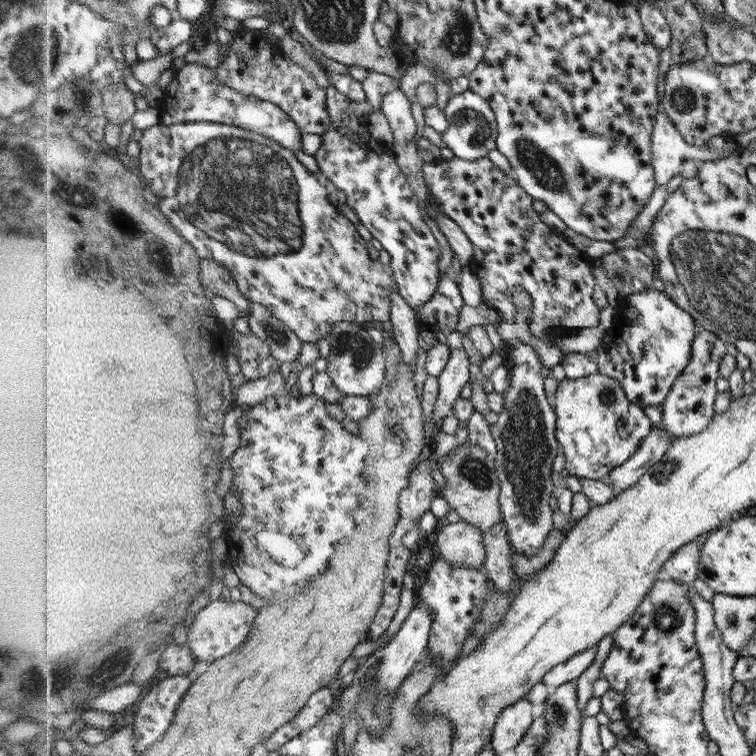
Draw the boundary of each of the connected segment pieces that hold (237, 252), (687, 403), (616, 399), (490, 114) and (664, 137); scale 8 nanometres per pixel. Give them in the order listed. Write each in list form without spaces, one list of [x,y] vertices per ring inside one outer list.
[[[160,122],[143,131],[140,145],[142,174],[147,180],[147,186],[160,199],[159,208],[171,224],[193,244],[201,258],[214,259],[226,265],[228,270],[235,274],[242,294],[251,302],[268,306],[270,312],[274,312],[274,316],[279,320],[284,320],[286,326],[298,336],[300,341],[317,343],[328,337],[338,324],[345,321],[348,324],[378,326],[390,320],[390,310],[392,310],[390,293],[397,291],[396,280],[392,280],[392,276],[384,270],[384,265],[380,264],[380,261],[374,262],[368,256],[364,236],[356,232],[356,225],[352,224],[334,204],[330,204],[326,188],[318,184],[316,175],[304,167],[289,148],[263,134],[219,122],[189,122],[180,125],[164,125]]]
[[[698,329],[691,345],[691,358],[676,382],[672,383],[670,392],[662,402],[660,426],[674,439],[698,434],[710,424],[714,412],[716,385],[719,378],[720,363],[727,353],[725,343],[712,331]]]
[[[595,373],[580,379],[562,379],[555,392],[557,436],[570,475],[603,480],[636,453],[653,430],[643,407],[630,402],[618,380]]]
[[[467,90],[460,94],[451,94],[443,113],[449,122],[448,130],[441,135],[442,145],[450,148],[455,157],[468,161],[484,158],[496,149],[498,129],[495,114],[488,102],[483,100],[479,94]]]
[[[658,114],[655,121],[653,134],[651,134],[651,149],[653,150],[653,162],[656,170],[657,186],[664,186],[670,179],[682,172],[682,163],[692,159],[696,162],[710,162],[734,151],[722,151],[716,153],[710,149],[702,149],[690,146],[678,129],[674,126],[672,119],[666,114]]]

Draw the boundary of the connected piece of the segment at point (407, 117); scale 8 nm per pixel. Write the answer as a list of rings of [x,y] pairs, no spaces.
[[[393,89],[384,95],[381,108],[389,122],[394,141],[411,143],[412,138],[418,134],[418,126],[407,96],[400,89]]]

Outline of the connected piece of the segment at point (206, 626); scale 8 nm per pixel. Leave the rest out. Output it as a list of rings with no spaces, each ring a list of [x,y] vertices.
[[[221,599],[214,600],[204,607],[195,615],[188,635],[188,644],[192,647],[196,658],[211,664],[239,650],[251,638],[254,627],[257,625],[259,611],[243,601],[226,602]]]

